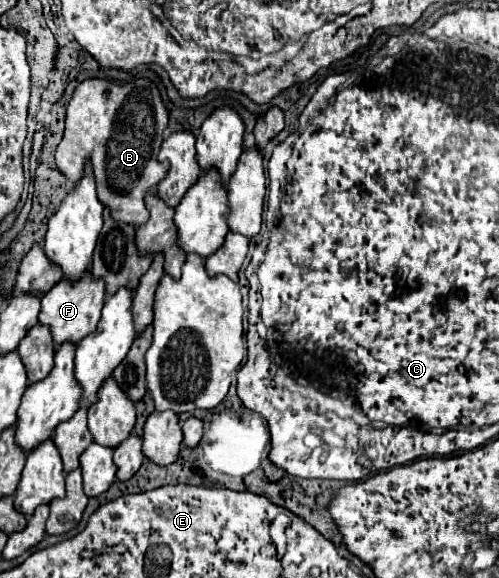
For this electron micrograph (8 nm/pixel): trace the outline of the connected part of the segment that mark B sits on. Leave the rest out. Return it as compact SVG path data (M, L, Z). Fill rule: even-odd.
M86 79L76 87L68 105L66 131L56 149L56 167L70 183L78 183L86 161L90 161L98 199L110 209L114 221L140 227L148 217L144 193L154 189L158 181L166 177L166 169L156 161L166 125L168 111L160 99L158 87L148 79L138 79L132 85Z

